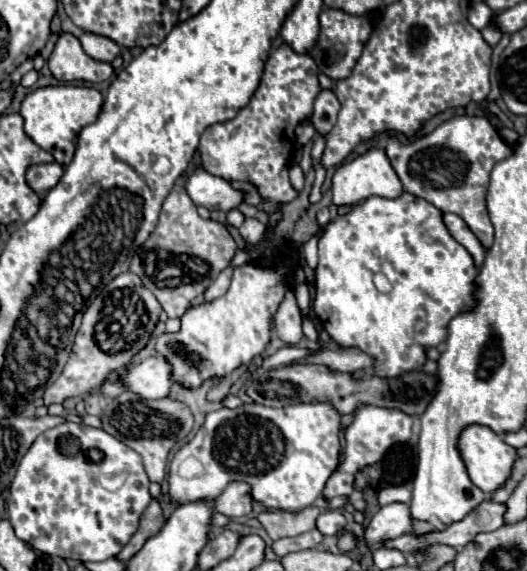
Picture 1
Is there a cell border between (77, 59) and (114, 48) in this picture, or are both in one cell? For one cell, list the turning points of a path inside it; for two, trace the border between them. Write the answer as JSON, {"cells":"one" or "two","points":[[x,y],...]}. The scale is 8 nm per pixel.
{"cells":"two","points":[[79,39],[84,51],[90,57],[112,64]]}

